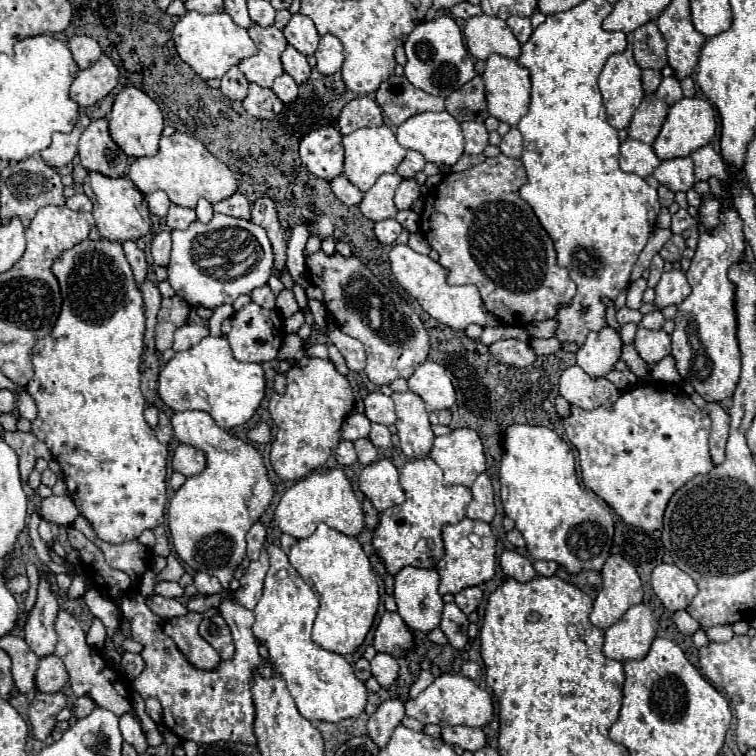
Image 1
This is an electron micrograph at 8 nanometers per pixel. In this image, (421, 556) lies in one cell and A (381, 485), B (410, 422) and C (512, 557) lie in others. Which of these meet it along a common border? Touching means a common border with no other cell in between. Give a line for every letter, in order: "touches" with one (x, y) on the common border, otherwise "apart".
A: touches (397, 504)
B: touches (419, 458)
C: apart

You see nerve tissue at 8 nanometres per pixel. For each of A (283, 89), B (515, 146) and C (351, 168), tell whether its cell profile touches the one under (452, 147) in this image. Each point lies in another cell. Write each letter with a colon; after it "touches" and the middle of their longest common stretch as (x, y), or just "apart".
A: apart
B: apart
C: touches (397, 140)

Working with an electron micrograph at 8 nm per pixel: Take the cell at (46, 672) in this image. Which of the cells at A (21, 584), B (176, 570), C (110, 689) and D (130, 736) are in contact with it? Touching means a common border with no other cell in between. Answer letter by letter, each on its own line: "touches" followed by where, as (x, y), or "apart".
A: apart
B: apart
C: touches (63, 665)
D: apart

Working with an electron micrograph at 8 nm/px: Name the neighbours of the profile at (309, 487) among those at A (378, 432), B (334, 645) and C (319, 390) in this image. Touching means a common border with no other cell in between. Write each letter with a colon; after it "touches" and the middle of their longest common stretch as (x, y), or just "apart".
A: apart
B: touches (329, 527)
C: touches (309, 474)

